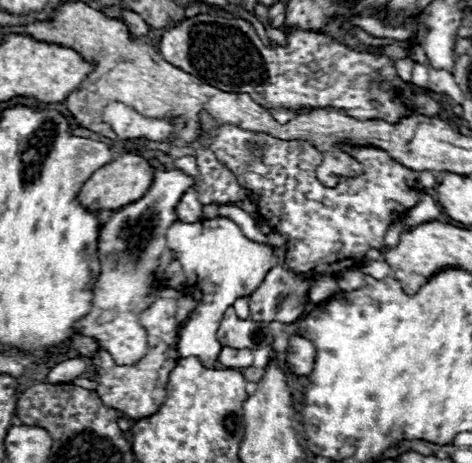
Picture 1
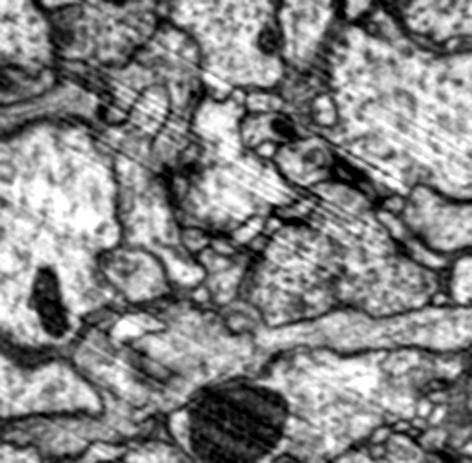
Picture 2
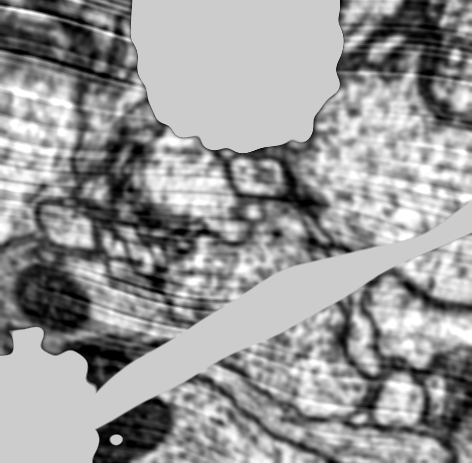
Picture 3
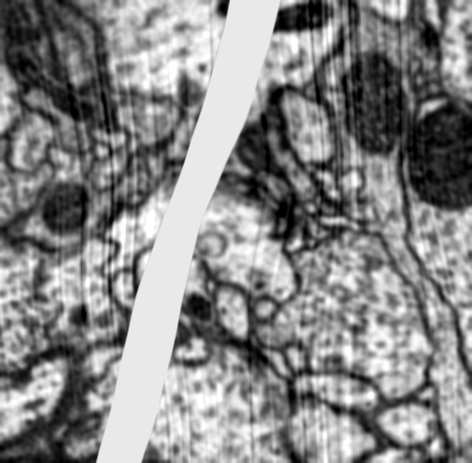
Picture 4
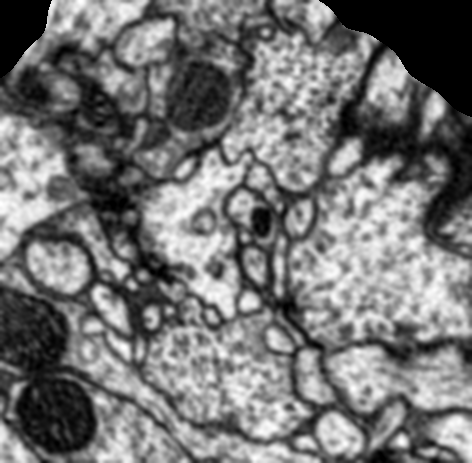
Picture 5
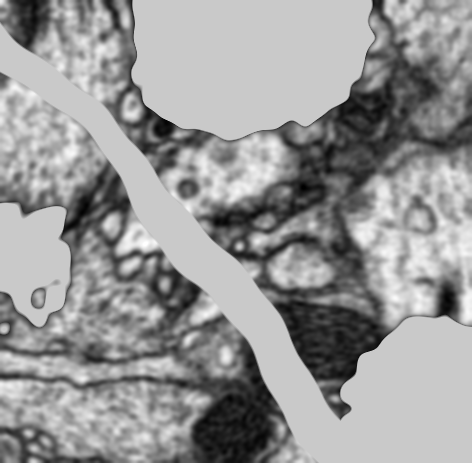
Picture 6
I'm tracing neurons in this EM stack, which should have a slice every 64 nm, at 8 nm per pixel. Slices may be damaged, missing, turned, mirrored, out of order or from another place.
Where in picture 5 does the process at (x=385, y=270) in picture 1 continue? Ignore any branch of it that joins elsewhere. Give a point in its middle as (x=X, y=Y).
(x=313, y=389)

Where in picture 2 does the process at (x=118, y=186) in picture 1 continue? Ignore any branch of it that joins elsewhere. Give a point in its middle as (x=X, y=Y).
(x=140, y=278)

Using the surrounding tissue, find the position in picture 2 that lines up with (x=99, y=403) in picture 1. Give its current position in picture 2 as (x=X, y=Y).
(x=127, y=41)

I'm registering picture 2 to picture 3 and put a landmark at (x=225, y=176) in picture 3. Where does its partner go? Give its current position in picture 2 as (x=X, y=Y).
(x=283, y=172)

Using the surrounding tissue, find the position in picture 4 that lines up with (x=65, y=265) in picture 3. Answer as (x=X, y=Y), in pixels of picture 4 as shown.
(x=346, y=118)

